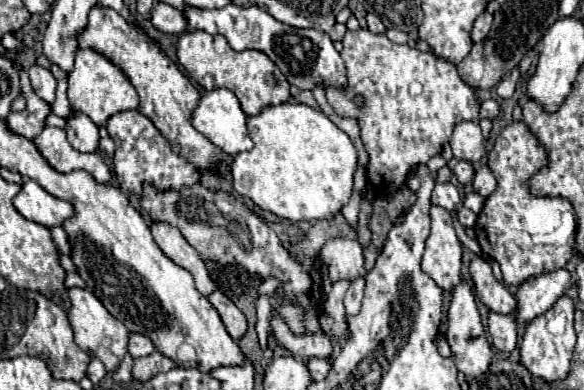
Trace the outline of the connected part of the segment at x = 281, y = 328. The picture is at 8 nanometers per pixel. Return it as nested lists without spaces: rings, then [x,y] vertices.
[[[271,311],[271,329],[273,329],[273,335],[279,341],[279,345],[283,345],[285,349],[289,349],[293,355],[329,359],[331,353],[333,353],[333,345],[331,345],[331,341],[323,333],[317,333],[317,335],[309,335],[307,333],[307,335],[297,337],[275,315],[275,311]]]

